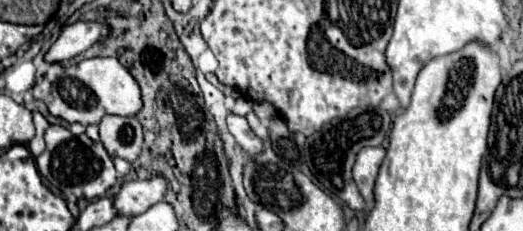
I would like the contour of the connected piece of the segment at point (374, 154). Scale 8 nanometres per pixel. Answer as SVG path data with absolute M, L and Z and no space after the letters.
M366 147L358 153L356 157L356 165L354 165L354 181L368 205L368 209L374 203L372 191L374 191L374 183L376 183L376 175L380 169L380 163L384 159L386 151L382 147Z

